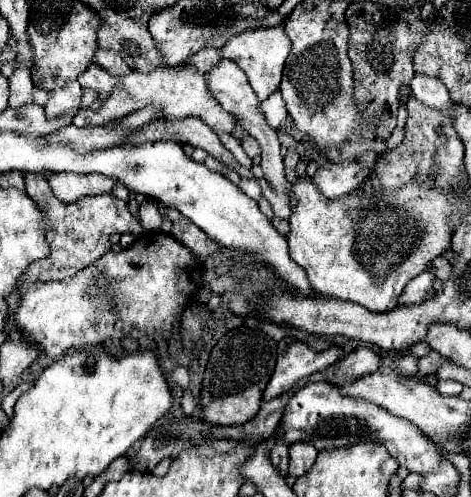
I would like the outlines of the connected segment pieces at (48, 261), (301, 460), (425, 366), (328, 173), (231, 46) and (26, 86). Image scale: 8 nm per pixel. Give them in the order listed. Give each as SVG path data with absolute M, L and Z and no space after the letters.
M29 173L25 175L25 193L39 203L45 215L47 223L47 241L51 245L51 255L31 263L25 273L21 275L21 283L17 285L19 291L25 289L27 283L37 283L37 281L55 281L55 279L67 279L75 275L77 271L89 267L95 259L111 251L111 241L109 237L113 233L131 233L135 237L143 235L141 223L131 215L129 207L125 201L113 197L111 193L103 195L93 195L93 197L83 197L77 203L61 203L49 189L47 181L43 175Z
M293 443L289 447L289 459L291 459L289 461L289 475L299 479L301 475L305 475L313 467L313 463L317 459L317 449L313 449L307 443Z
M431 351L427 357L419 359L419 375L417 375L417 377L421 379L423 375L435 373L443 363L445 363L445 357L441 357L437 351Z
M349 161L341 165L321 165L313 175L313 181L327 199L339 199L353 189L357 189L367 179L367 167L359 161Z
M277 25L273 29L245 31L241 35L235 35L233 39L229 39L229 43L225 43L225 47L219 49L221 57L237 63L245 71L255 95L261 101L265 97L269 97L273 91L279 89L279 83L281 83L281 77L283 77L285 59L289 57L289 51L291 51L291 43L289 43L289 37L285 35L285 27L283 25Z
M17 61L17 67L13 75L9 77L9 87L11 87L11 97L9 97L9 107L23 107L31 103L31 67L23 61Z

